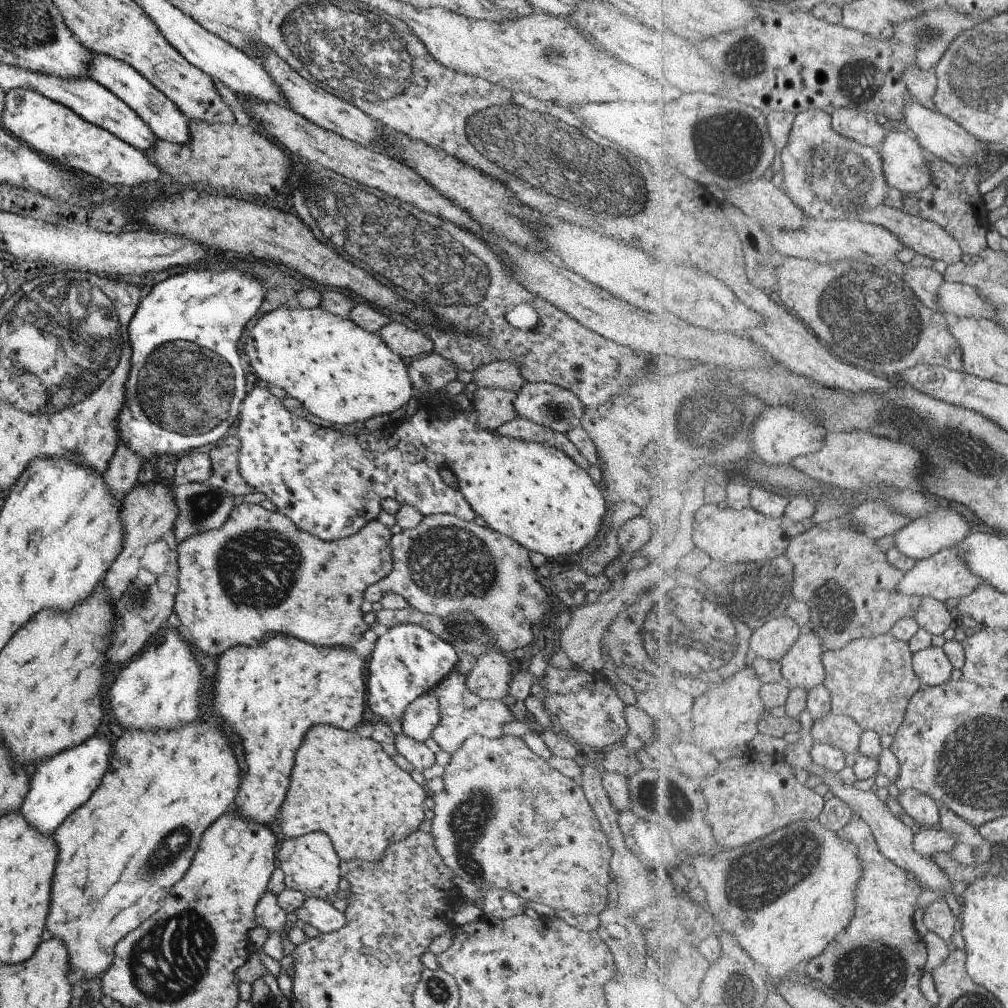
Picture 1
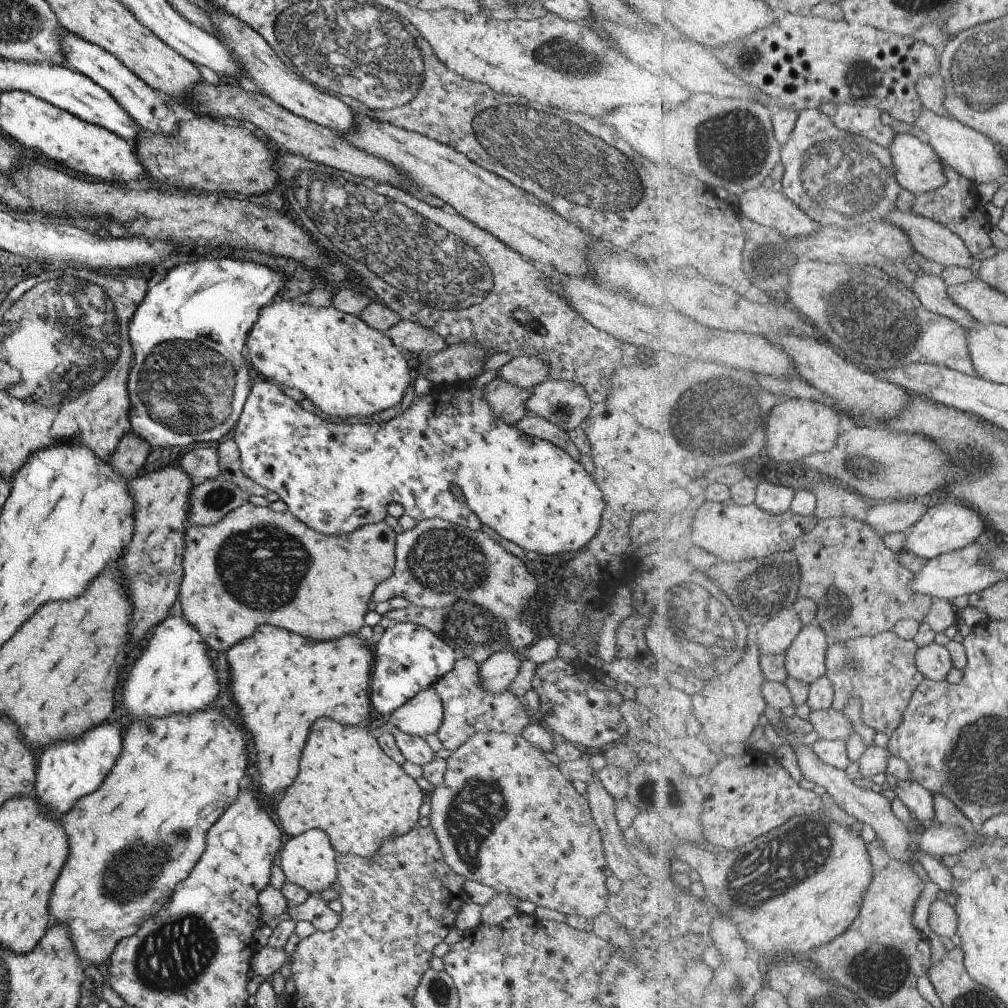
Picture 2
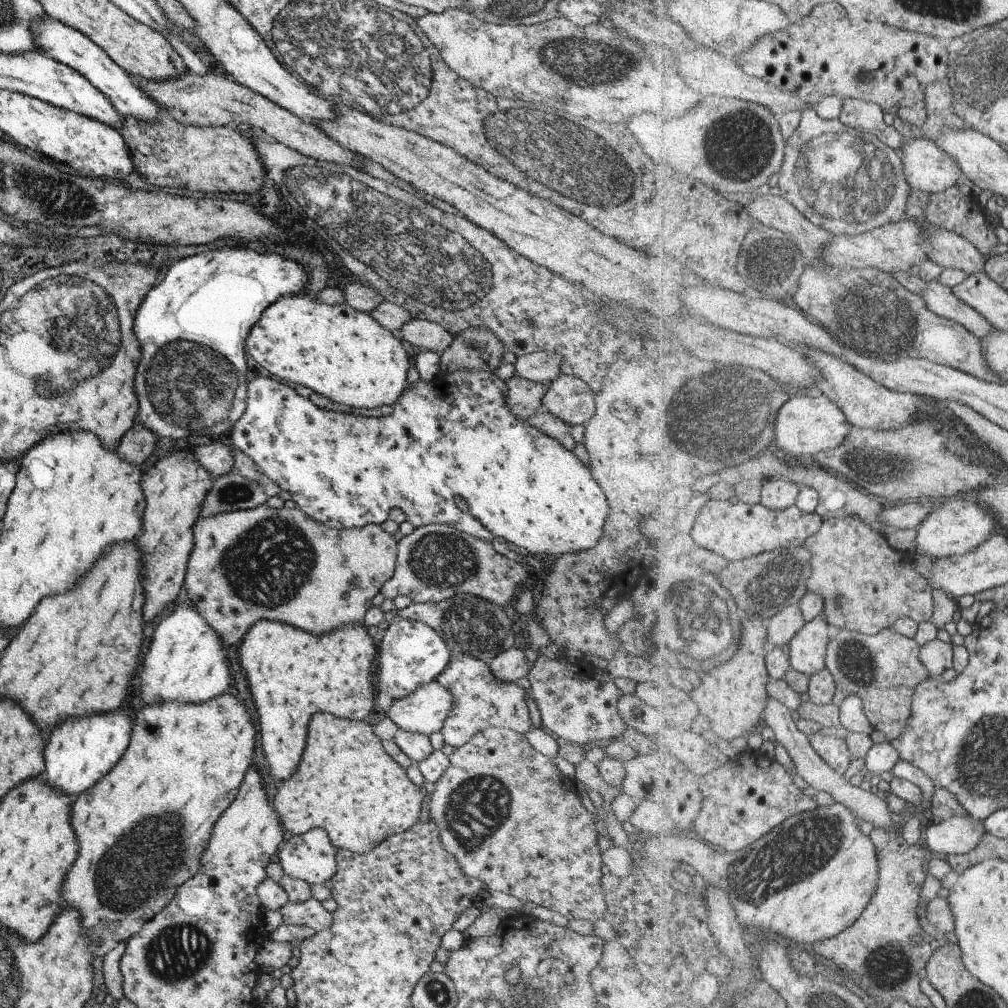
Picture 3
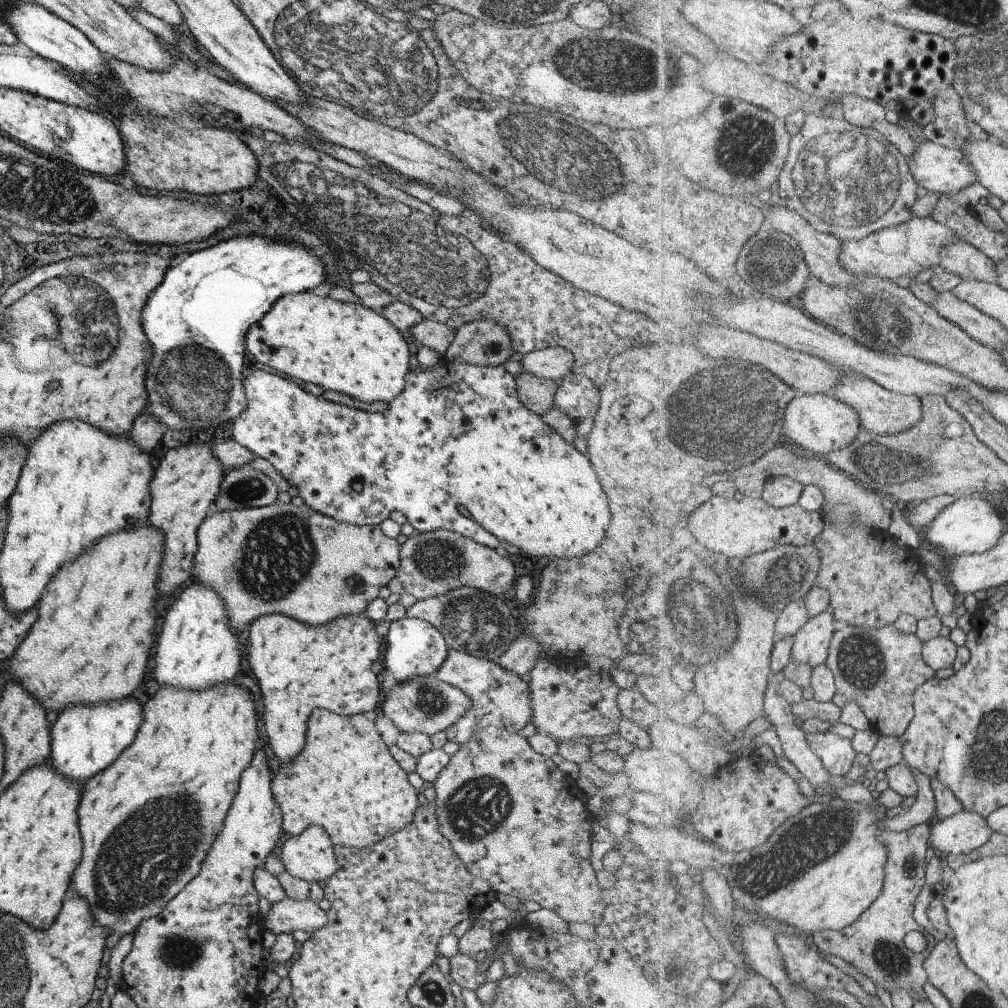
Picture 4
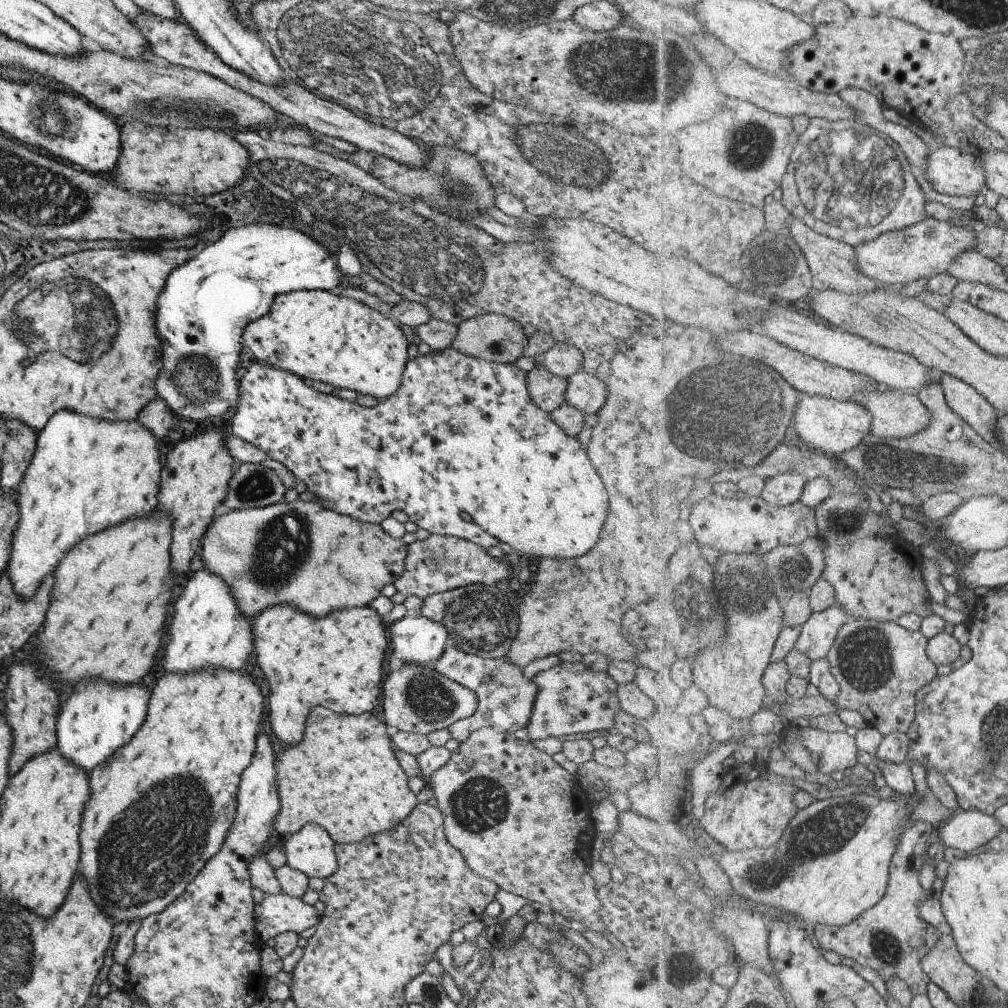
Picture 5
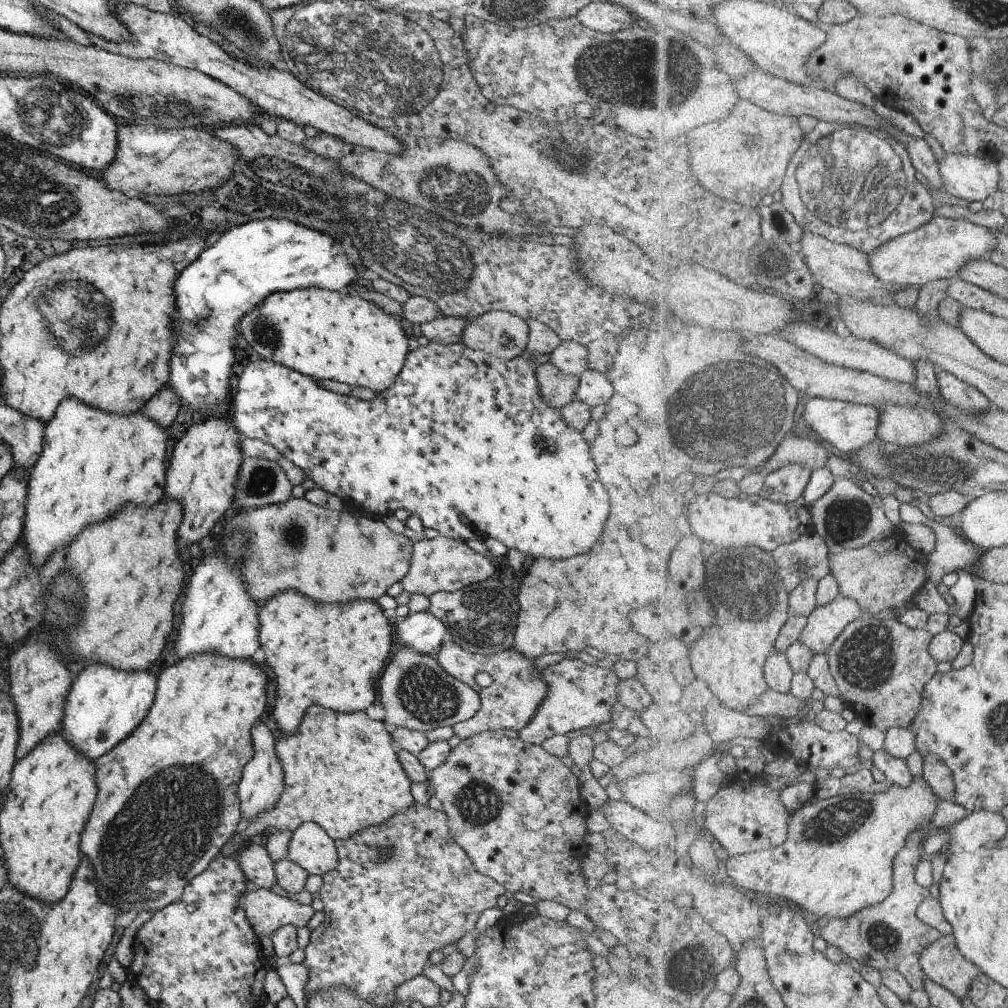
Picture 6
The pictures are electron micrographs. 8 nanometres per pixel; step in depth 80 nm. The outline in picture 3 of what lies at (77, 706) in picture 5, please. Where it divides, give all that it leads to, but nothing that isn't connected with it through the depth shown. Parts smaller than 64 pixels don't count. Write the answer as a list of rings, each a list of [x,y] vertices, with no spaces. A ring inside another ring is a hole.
[[[121,708],[99,714],[65,717],[49,732],[49,738],[42,750],[42,777],[54,789],[75,798],[113,768],[113,762],[117,762],[117,758],[125,752],[129,744],[131,729],[132,720],[126,710]]]

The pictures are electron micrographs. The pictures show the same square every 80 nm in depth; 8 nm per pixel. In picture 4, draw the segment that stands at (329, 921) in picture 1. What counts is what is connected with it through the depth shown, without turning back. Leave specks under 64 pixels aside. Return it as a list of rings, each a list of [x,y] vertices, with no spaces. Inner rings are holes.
[[[287,896],[269,905],[269,911],[259,926],[261,930],[269,930],[273,934],[292,933],[304,930],[312,933],[325,924],[326,912],[305,898],[293,900]]]

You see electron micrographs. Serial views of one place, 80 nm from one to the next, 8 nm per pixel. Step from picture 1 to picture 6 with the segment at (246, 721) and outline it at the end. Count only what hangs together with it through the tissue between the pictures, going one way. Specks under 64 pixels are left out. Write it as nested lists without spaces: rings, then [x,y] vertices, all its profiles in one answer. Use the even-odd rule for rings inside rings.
[[[285,589],[281,591],[281,594],[274,594],[269,600],[263,602],[258,610],[258,643],[261,650],[263,650],[266,664],[271,667],[273,674],[275,674],[277,697],[275,698],[275,702],[273,702],[273,718],[275,718],[277,726],[287,733],[295,732],[295,728],[297,728],[299,720],[301,720],[301,716],[303,716],[303,710],[305,710],[309,704],[321,705],[338,713],[364,711],[369,704],[373,704],[373,702],[375,702],[375,696],[377,696],[377,685],[383,672],[383,666],[385,666],[385,660],[387,660],[389,650],[391,650],[390,620],[391,619],[383,615],[383,610],[377,605],[377,601],[373,599],[317,606],[314,600],[309,600],[309,598],[301,596],[301,594],[297,594],[295,590]]]

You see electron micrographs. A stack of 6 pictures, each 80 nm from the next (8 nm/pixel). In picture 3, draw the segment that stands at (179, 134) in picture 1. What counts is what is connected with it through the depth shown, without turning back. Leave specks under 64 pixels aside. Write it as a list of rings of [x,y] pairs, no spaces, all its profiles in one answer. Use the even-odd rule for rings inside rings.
[[[43,15],[40,19],[29,21],[28,31],[33,44],[41,53],[68,66],[71,70],[77,71],[89,84],[92,84],[109,99],[113,108],[122,117],[132,116],[150,123],[156,121],[156,118],[163,114],[164,109],[145,96],[145,93],[142,93],[131,82],[129,74],[117,66],[96,44],[93,44],[90,38],[83,36],[78,30],[64,25],[50,16]]]

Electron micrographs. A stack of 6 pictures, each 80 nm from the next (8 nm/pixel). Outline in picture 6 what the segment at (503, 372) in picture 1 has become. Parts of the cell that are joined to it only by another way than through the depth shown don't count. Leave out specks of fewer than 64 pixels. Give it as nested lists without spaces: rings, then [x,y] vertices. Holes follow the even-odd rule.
[[[560,341],[550,352],[549,362],[562,373],[579,376],[587,366],[587,349],[573,341]]]

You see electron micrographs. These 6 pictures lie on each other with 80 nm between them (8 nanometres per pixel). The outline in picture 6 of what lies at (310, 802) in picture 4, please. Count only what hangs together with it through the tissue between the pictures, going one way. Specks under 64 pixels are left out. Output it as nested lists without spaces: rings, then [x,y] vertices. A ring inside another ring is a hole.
[[[308,706],[297,725],[295,734],[287,733],[274,741],[282,771],[283,786],[275,804],[253,817],[247,827],[235,832],[221,846],[223,858],[233,858],[237,850],[250,839],[262,838],[273,830],[293,832],[304,822],[318,824],[334,841],[343,840],[349,835],[390,819],[400,810],[407,809],[413,803],[410,793],[410,780],[401,768],[393,751],[392,736],[385,731],[384,721],[372,720],[365,711],[338,713],[324,706]]]

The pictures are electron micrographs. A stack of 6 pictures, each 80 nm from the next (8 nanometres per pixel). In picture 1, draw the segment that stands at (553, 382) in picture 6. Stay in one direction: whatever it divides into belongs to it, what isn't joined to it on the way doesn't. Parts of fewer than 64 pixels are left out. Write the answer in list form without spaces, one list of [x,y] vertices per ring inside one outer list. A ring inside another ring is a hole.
[[[478,388],[473,393],[472,406],[475,411],[475,426],[493,431],[497,426],[514,420],[515,391],[495,388]]]

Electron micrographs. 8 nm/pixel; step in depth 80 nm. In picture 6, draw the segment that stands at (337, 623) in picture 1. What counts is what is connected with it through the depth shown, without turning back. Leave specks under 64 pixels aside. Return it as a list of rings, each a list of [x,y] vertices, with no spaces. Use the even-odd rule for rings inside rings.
[[[291,497],[282,503],[235,512],[224,518],[215,530],[219,530],[219,541],[233,533],[241,533],[246,540],[248,552],[240,561],[238,569],[250,597],[259,605],[269,600],[275,592],[287,588],[293,588],[315,602],[327,604],[344,603],[353,598],[375,601],[385,594],[389,585],[399,582],[407,574],[413,544],[403,533],[391,530],[381,518],[353,510],[332,511],[304,497]]]

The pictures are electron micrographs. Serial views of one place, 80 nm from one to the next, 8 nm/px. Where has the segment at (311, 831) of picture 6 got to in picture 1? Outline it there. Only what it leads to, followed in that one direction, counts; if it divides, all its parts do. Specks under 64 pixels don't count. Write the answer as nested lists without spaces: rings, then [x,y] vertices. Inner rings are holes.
[[[311,832],[299,838],[284,839],[275,853],[277,867],[283,872],[285,890],[297,890],[305,898],[334,900],[338,889],[339,862],[329,838],[321,832]]]

